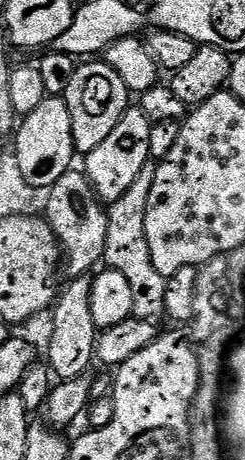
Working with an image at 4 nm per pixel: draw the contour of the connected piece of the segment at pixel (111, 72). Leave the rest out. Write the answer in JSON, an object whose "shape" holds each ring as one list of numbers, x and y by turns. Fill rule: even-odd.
{"shape":[[89,60,78,65,75,77,71,79,63,97,71,112,73,148,81,156,99,148,99,144,103,144,103,140,111,136,115,124,119,124,119,120,131,106,127,84,123,84,123,80,119,80,119,72,115,72,115,68,111,68,103,60]]}

